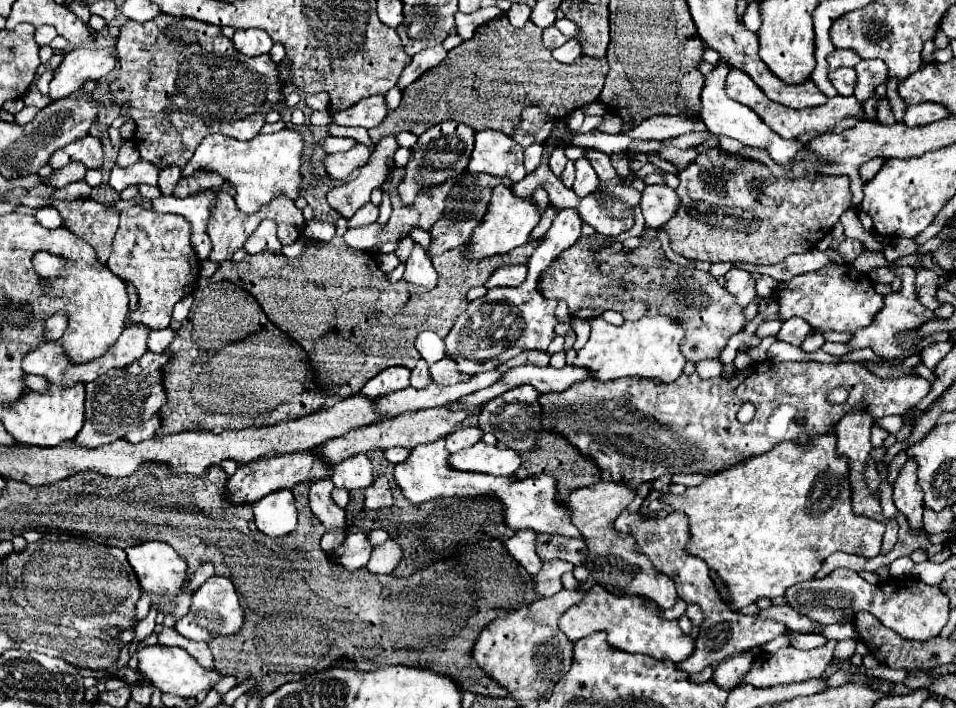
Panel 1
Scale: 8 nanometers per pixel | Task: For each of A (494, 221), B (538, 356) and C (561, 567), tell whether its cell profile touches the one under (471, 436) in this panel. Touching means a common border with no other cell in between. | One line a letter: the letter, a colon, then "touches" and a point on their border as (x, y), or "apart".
A: apart
B: apart
C: apart

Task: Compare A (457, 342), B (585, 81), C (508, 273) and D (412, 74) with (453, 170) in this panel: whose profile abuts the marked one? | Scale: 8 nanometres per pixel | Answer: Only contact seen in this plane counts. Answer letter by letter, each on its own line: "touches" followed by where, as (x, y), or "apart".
A: apart
B: touches (448, 120)
C: apart
D: apart

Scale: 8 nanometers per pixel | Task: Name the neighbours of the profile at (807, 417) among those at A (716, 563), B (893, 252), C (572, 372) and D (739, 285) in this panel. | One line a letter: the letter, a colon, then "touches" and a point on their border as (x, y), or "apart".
A: touches (774, 446)
B: apart
C: touches (568, 387)
D: apart

